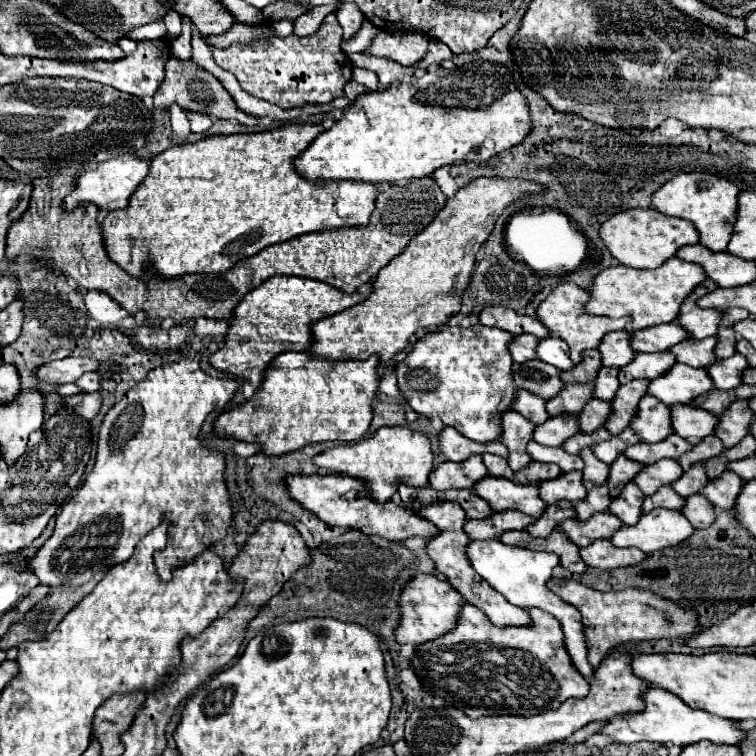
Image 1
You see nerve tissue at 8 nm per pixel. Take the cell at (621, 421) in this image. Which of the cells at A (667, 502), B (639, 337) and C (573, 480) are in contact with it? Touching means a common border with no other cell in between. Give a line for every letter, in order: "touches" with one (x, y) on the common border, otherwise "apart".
A: apart
B: apart
C: apart

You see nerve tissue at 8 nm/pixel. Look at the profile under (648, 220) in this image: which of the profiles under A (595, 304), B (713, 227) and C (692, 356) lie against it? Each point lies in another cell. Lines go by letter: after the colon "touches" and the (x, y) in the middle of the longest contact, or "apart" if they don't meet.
A: touches (645, 268)
B: touches (679, 218)
C: apart

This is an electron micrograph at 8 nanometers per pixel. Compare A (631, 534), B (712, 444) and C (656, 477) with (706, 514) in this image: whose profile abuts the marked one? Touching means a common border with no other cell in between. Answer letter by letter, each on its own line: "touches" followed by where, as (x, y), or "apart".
A: touches (687, 519)
B: apart
C: apart

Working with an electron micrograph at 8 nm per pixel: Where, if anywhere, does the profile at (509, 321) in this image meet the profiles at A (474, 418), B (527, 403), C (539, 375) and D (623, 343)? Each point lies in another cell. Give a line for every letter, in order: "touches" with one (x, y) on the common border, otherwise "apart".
A: touches (497, 328)
B: apart
C: apart
D: apart

